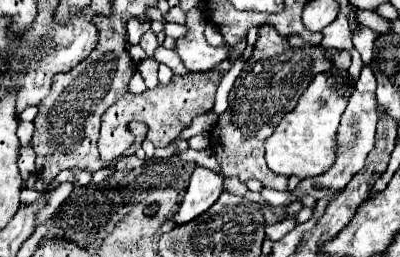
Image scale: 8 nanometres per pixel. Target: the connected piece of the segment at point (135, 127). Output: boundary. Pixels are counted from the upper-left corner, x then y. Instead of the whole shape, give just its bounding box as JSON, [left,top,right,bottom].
[124,122,147,156]

